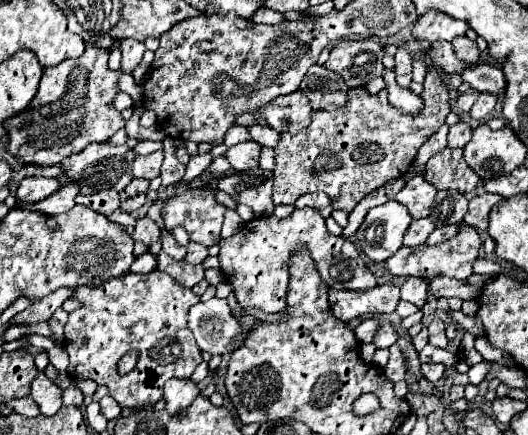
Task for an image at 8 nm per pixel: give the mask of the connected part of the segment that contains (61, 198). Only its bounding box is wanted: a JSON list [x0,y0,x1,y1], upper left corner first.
[17,184,79,216]

